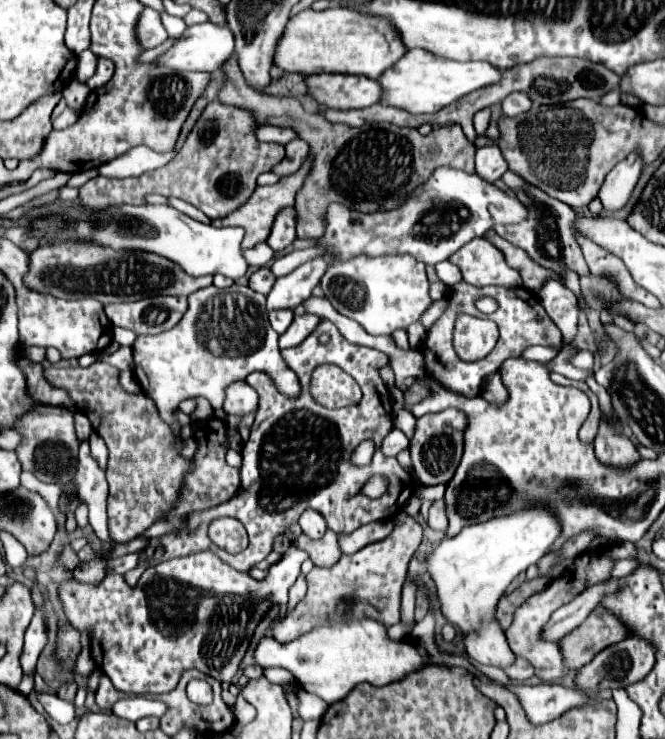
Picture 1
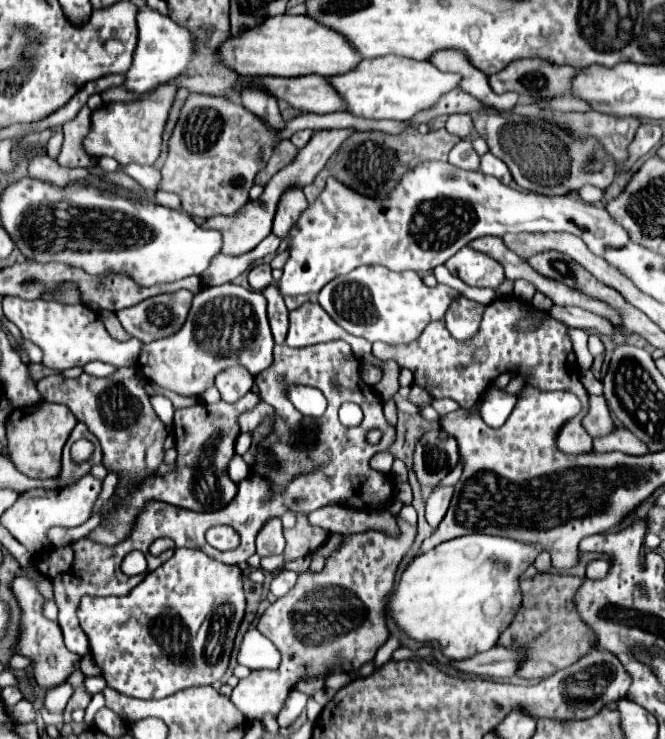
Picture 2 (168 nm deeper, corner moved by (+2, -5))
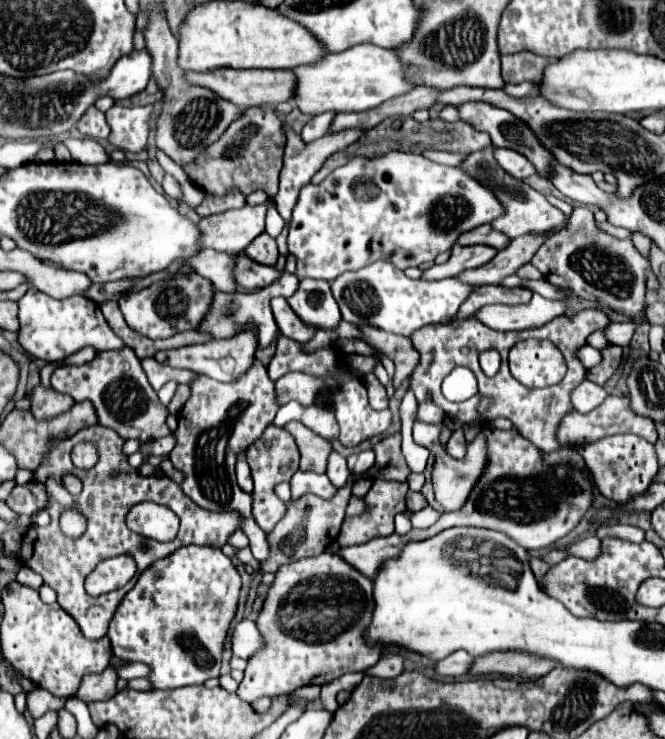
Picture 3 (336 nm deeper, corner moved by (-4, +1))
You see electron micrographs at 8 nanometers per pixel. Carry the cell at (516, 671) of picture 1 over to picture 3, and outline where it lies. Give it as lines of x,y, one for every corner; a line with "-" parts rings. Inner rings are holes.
458,650
458,652
450,654
448,658
436,662
434,672
440,674
440,676
452,676
452,678
456,678
456,676
464,676
464,674
468,674
468,668
470,668
472,660
474,660
474,658
472,658
470,654

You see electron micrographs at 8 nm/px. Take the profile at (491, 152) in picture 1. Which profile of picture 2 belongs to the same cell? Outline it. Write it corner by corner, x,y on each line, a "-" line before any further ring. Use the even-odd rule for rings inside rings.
486,152
486,154
480,158
480,172
490,174
490,176
496,176
502,184
510,184
510,182
512,182
512,176
510,176
508,166
506,166
500,158
492,156
490,152

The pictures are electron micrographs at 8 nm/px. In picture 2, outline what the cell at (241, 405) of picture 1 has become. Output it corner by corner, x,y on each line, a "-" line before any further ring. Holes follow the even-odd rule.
236,366
216,376
216,388
220,390
220,396
224,402
234,404
254,388
254,378
252,374
248,374
248,370
244,370
242,366

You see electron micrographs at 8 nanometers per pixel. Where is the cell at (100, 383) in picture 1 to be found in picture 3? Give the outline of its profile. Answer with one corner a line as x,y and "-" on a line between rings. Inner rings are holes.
128,346
122,350
98,352
92,362
82,366
56,368
52,374
52,386
62,394
70,394
74,400
90,400
96,408
100,424
116,430
122,438
138,438
140,442
146,442
150,438
162,438
170,434
166,426
168,410
160,404
140,366
138,356

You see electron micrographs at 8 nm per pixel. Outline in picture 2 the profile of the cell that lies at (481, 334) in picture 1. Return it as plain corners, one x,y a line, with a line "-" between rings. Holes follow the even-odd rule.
458,296
456,300
452,300
452,304
446,312
446,318
444,318
448,332
458,342
470,340
480,330
482,312
484,312
484,304
478,304
478,302

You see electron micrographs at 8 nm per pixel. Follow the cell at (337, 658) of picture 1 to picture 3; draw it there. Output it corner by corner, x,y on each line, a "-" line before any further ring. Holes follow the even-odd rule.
242,620
232,632
232,654
250,658
262,648
262,636
252,620

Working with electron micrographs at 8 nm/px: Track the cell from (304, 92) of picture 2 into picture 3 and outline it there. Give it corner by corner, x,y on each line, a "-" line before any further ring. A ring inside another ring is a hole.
218,68
212,72
186,72
186,82
202,86
218,94
220,98
236,104
238,108
250,108
250,106
276,106
280,102
286,102
292,98
294,92
294,74
288,70
232,70
232,68

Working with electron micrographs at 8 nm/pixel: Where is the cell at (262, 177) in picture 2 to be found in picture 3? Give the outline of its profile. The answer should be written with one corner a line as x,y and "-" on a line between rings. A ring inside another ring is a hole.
274,106
246,108
230,126
218,142
210,144
204,154
200,154
192,164
184,166
188,178
204,192
214,196
224,196
226,192
238,188
242,194
254,190
264,190
268,196
278,192
278,174
282,170
282,154
286,146
286,134
280,116

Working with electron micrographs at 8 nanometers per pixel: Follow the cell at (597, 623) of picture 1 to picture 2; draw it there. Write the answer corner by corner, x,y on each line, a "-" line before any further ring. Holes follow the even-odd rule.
536,574
530,580
520,582
522,590
522,604
512,620
512,624
502,632
498,644
502,646
528,646
530,658
520,666
518,676
528,680
540,680
546,678
576,660
580,660
584,654
588,654
588,646
596,644
596,634
592,634
592,628
580,620
580,614
574,606
574,592
572,588
580,588
584,578
580,576
568,576
568,574

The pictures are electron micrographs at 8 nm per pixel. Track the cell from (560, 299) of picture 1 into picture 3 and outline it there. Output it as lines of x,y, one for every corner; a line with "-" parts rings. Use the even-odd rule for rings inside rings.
582,346
576,355
578,360
580,360
586,368
592,368
592,366
596,366
596,364
602,360
600,352
598,352
596,348
592,348
592,346

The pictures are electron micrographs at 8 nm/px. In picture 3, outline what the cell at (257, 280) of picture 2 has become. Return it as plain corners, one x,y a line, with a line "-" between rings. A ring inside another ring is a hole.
262,232
258,238
254,238
254,242
244,250
246,256
250,256
252,260
266,264
266,266
274,266
278,260
278,246
276,240
270,238
270,234

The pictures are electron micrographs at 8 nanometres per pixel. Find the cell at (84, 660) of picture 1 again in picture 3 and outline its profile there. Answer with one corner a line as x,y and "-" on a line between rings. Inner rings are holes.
34,688
26,694
28,698
28,712
32,718
40,718
44,716
48,710
54,708
64,708
64,698
54,698
50,692
42,690
42,688

